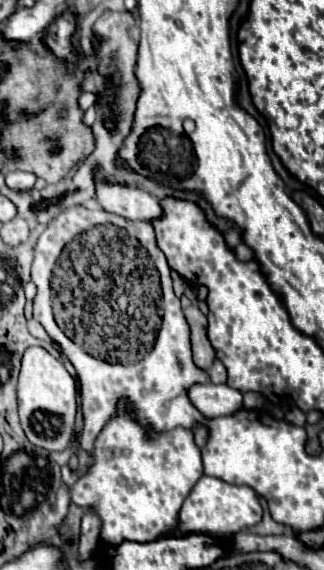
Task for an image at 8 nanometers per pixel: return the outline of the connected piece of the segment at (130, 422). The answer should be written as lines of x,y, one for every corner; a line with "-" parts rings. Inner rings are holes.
126,400
118,402
118,416
114,416
106,426
100,430
98,438
94,440
94,448
90,452
92,466
84,476
76,480
72,486
72,504
80,508
94,510
100,518
100,546
120,546
124,540
134,542
150,542
158,540
166,534
172,534
180,526
180,508
202,472
202,454
194,442
194,430
190,428
174,428
168,432
154,432
148,426
140,426
130,414
124,416
122,410
128,406

